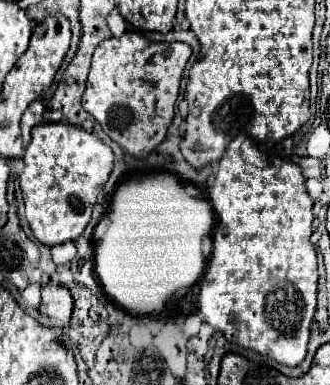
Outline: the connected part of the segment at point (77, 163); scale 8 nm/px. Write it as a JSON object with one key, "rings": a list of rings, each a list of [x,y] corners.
{"rings":[[[44,122],[32,130],[32,142],[24,152],[20,188],[26,204],[26,220],[38,242],[46,246],[76,240],[90,222],[92,208],[110,178],[112,150],[92,132],[70,124]]]}

